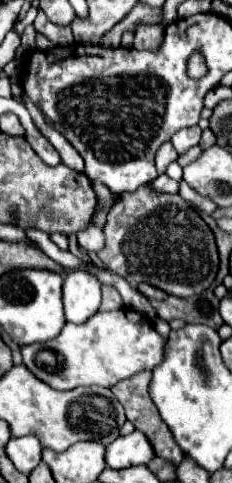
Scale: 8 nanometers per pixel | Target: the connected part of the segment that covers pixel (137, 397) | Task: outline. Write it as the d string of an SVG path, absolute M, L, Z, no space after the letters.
M140 372L140 374L136 374L136 376L128 378L128 380L118 382L118 384L116 384L116 386L112 386L110 390L112 390L112 394L120 400L120 404L124 406L124 410L126 410L126 418L128 418L128 420L136 426L136 430L140 430L142 434L146 434L146 436L148 436L148 440L150 440L150 444L152 444L154 454L156 454L156 456L160 456L160 458L164 458L166 462L170 462L170 464L174 464L174 466L178 466L178 464L180 464L180 460L184 458L184 452L180 452L180 446L174 442L172 432L168 430L168 426L164 424L164 420L160 418L160 414L158 414L156 406L152 404L150 396L148 396L148 384L150 384L150 378L152 378L152 374L150 374L150 372Z

